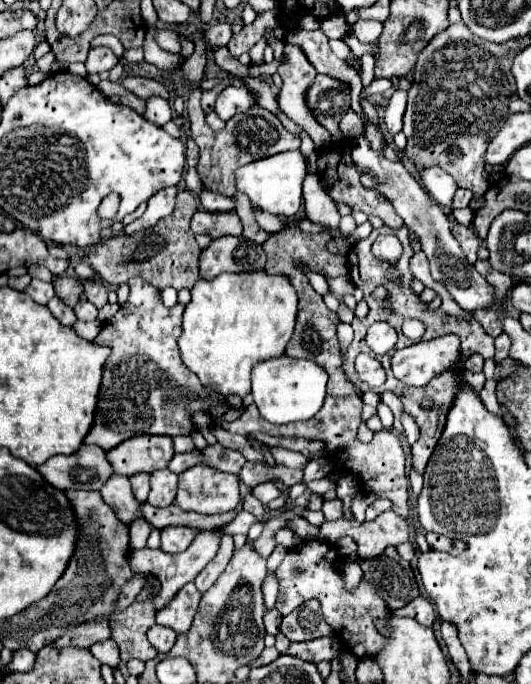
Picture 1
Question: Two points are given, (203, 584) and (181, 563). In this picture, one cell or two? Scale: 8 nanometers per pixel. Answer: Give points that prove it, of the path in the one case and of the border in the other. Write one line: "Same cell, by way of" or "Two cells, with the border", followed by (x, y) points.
Two cells, with the border (194, 582), (197, 575), (215, 558), (223, 534)

